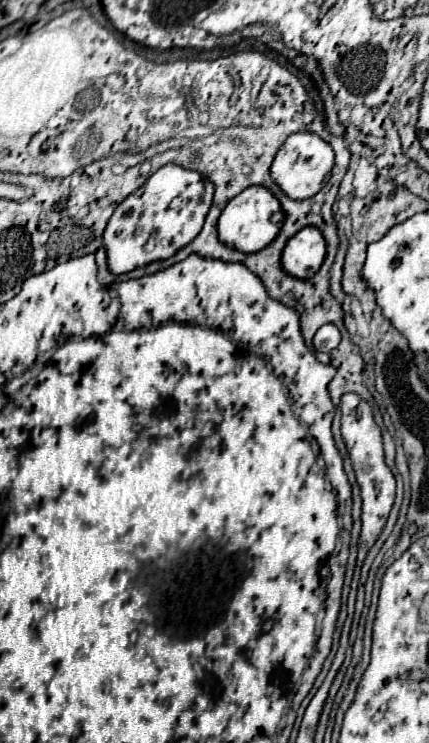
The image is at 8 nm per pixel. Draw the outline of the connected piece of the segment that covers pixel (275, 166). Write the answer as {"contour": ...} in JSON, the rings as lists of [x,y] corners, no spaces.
{"contour":[[[293,133],[285,139],[281,149],[277,151],[273,163],[271,163],[271,177],[281,187],[281,191],[291,199],[309,199],[315,193],[321,191],[325,181],[329,181],[329,173],[333,169],[333,149],[327,141],[323,141],[315,133]]]}

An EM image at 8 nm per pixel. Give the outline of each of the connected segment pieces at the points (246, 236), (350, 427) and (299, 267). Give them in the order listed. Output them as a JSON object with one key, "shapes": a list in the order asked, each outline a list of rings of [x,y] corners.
{"shapes":[[[[247,187],[239,195],[235,195],[221,211],[217,221],[217,231],[219,231],[221,243],[241,253],[257,253],[273,241],[273,237],[279,233],[283,225],[283,219],[285,215],[279,201],[265,187]]],[[[343,393],[341,397],[341,435],[343,441],[347,445],[351,463],[353,463],[353,471],[361,489],[361,499],[363,499],[363,529],[361,529],[361,537],[359,537],[359,555],[357,555],[357,567],[355,567],[355,575],[353,575],[353,595],[357,589],[357,581],[359,581],[359,571],[361,571],[361,563],[369,551],[369,547],[375,543],[377,535],[381,533],[391,505],[395,501],[395,477],[389,471],[389,467],[385,465],[385,455],[383,455],[383,445],[381,445],[381,431],[373,421],[373,411],[369,407],[367,401],[363,401],[357,393]]],[[[303,227],[283,247],[281,267],[285,273],[305,279],[313,277],[325,259],[325,239],[317,227]]]]}

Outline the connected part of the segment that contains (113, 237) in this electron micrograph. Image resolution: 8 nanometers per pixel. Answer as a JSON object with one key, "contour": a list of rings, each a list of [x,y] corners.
{"contour":[[[173,163],[155,171],[137,191],[117,205],[105,227],[103,245],[107,251],[109,271],[119,275],[175,255],[181,247],[193,241],[193,237],[197,237],[211,201],[213,183],[201,173],[187,171]]]}

